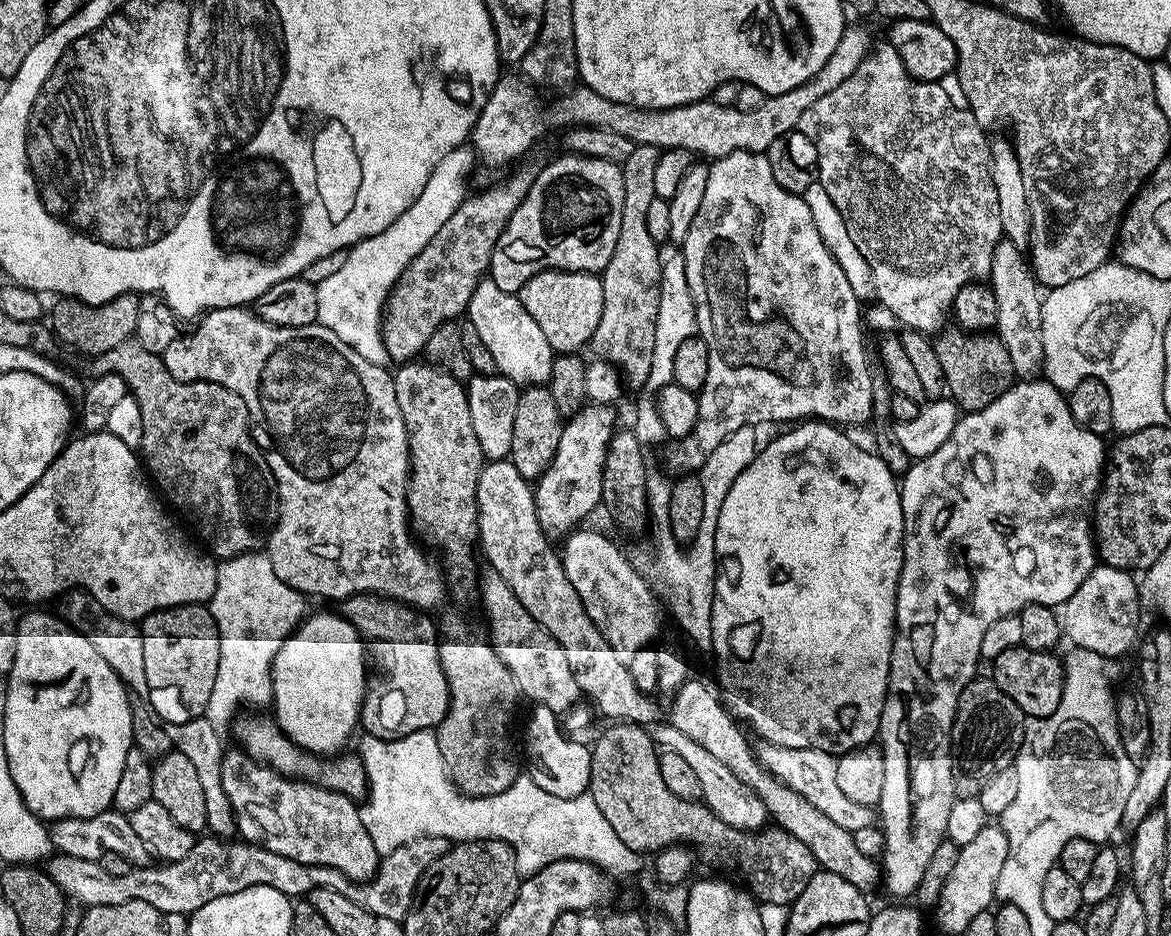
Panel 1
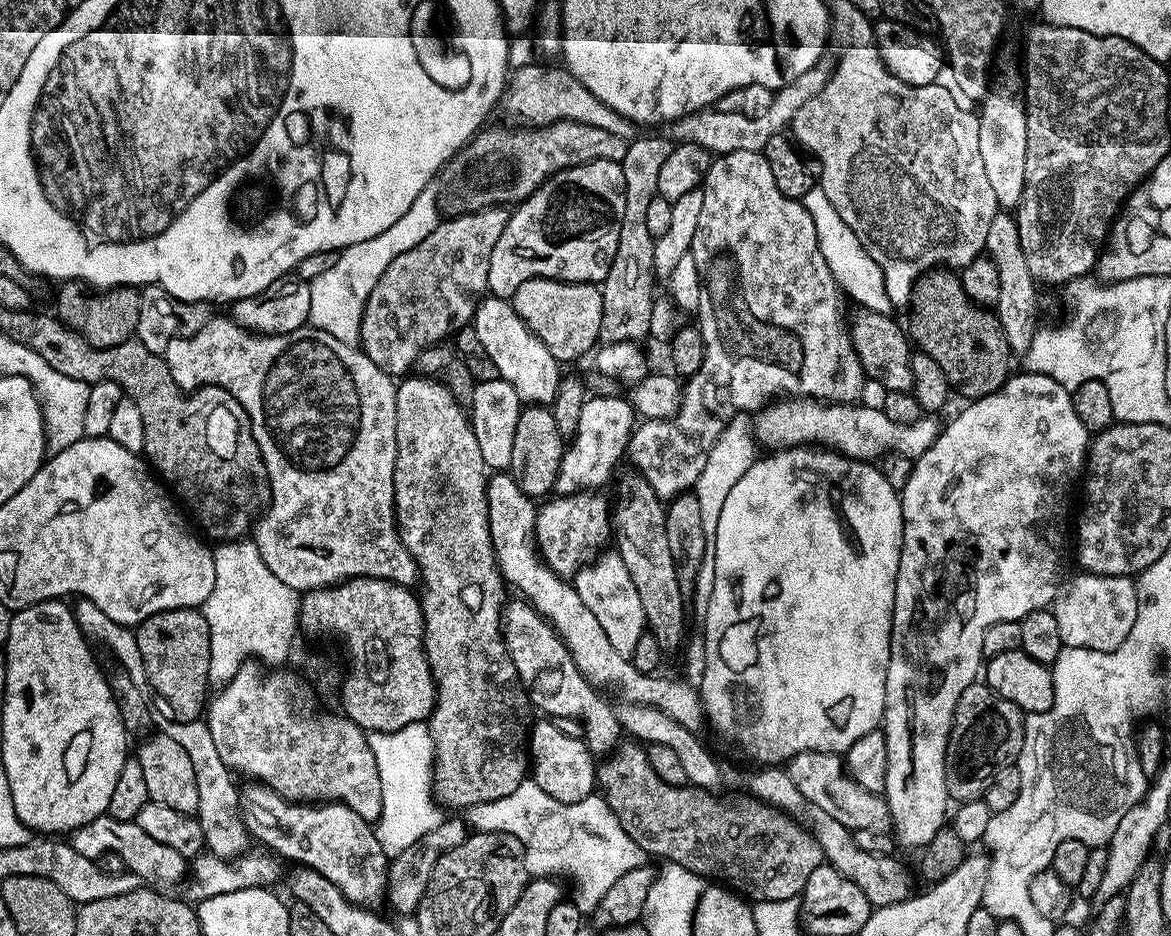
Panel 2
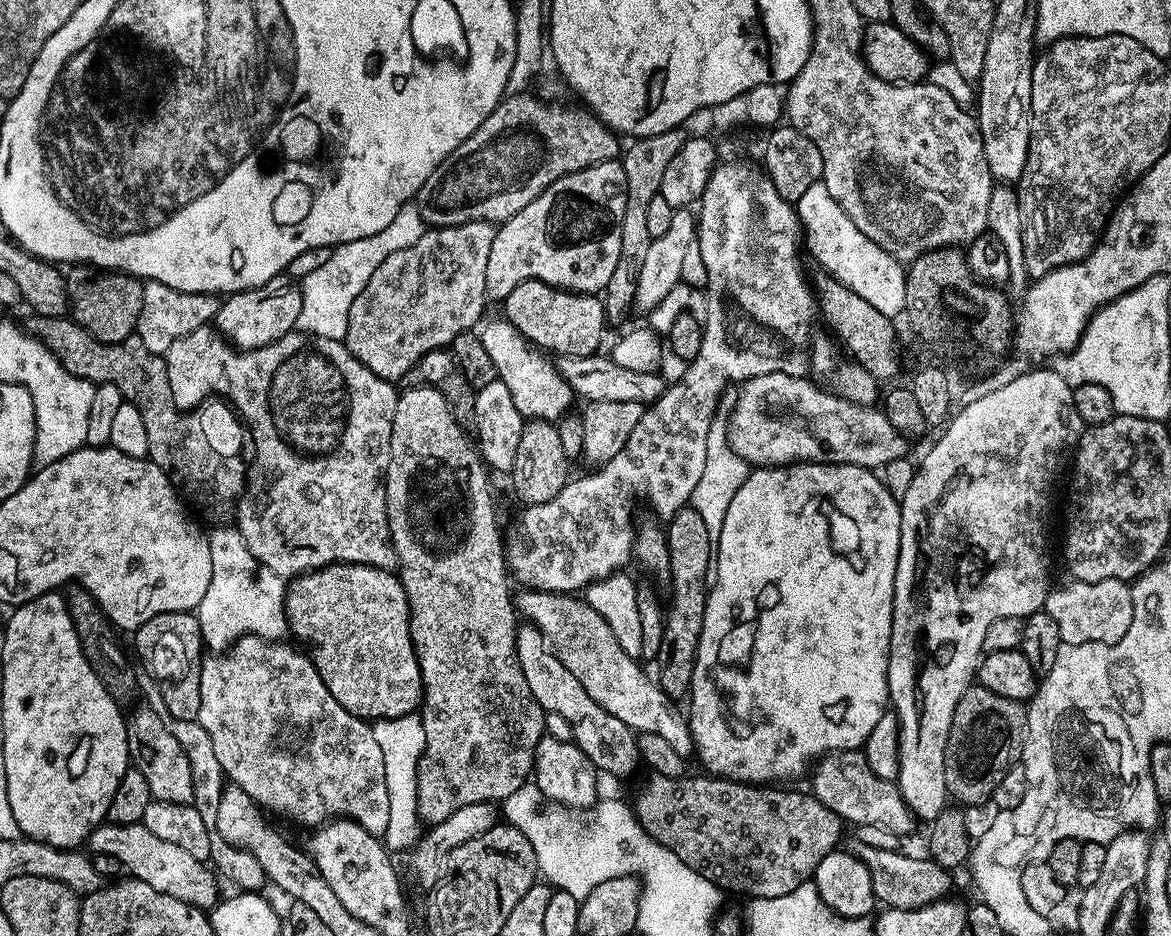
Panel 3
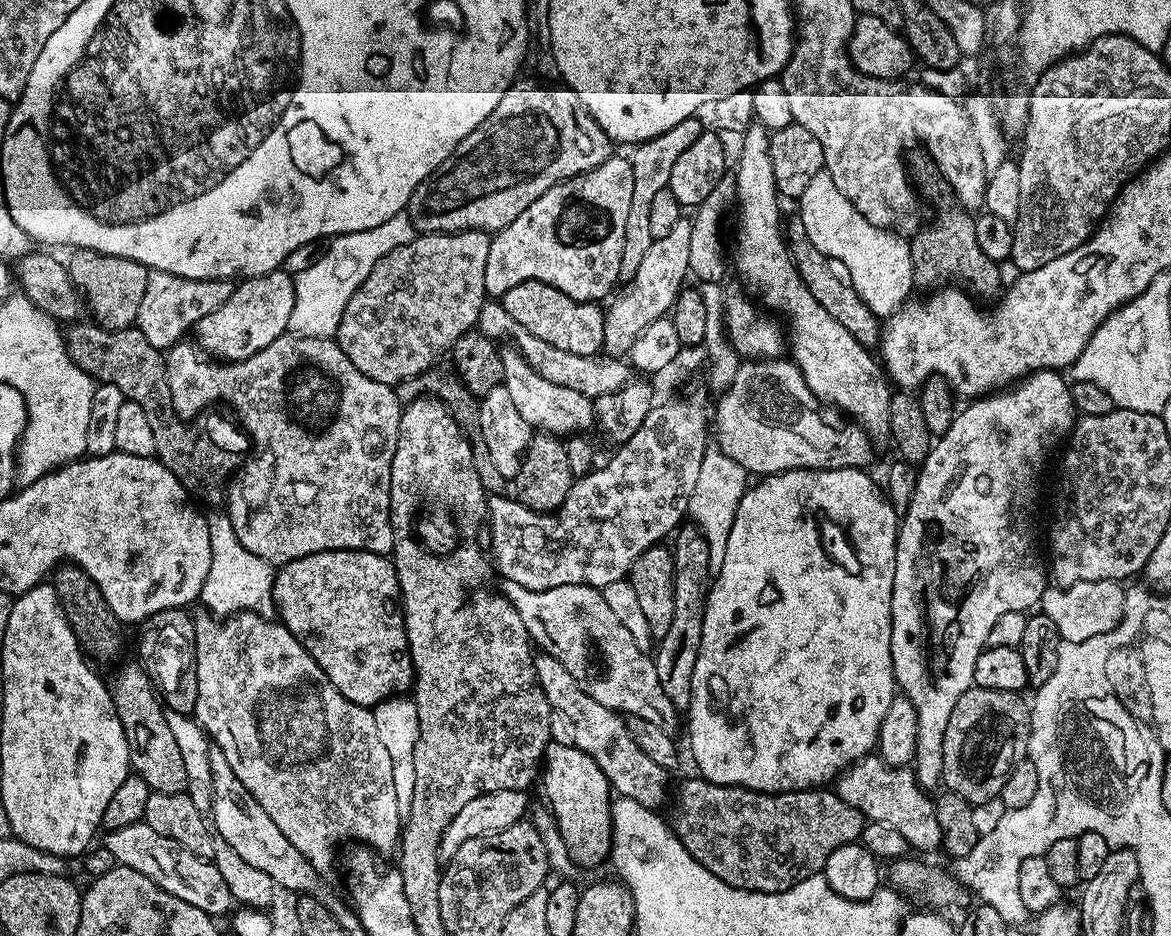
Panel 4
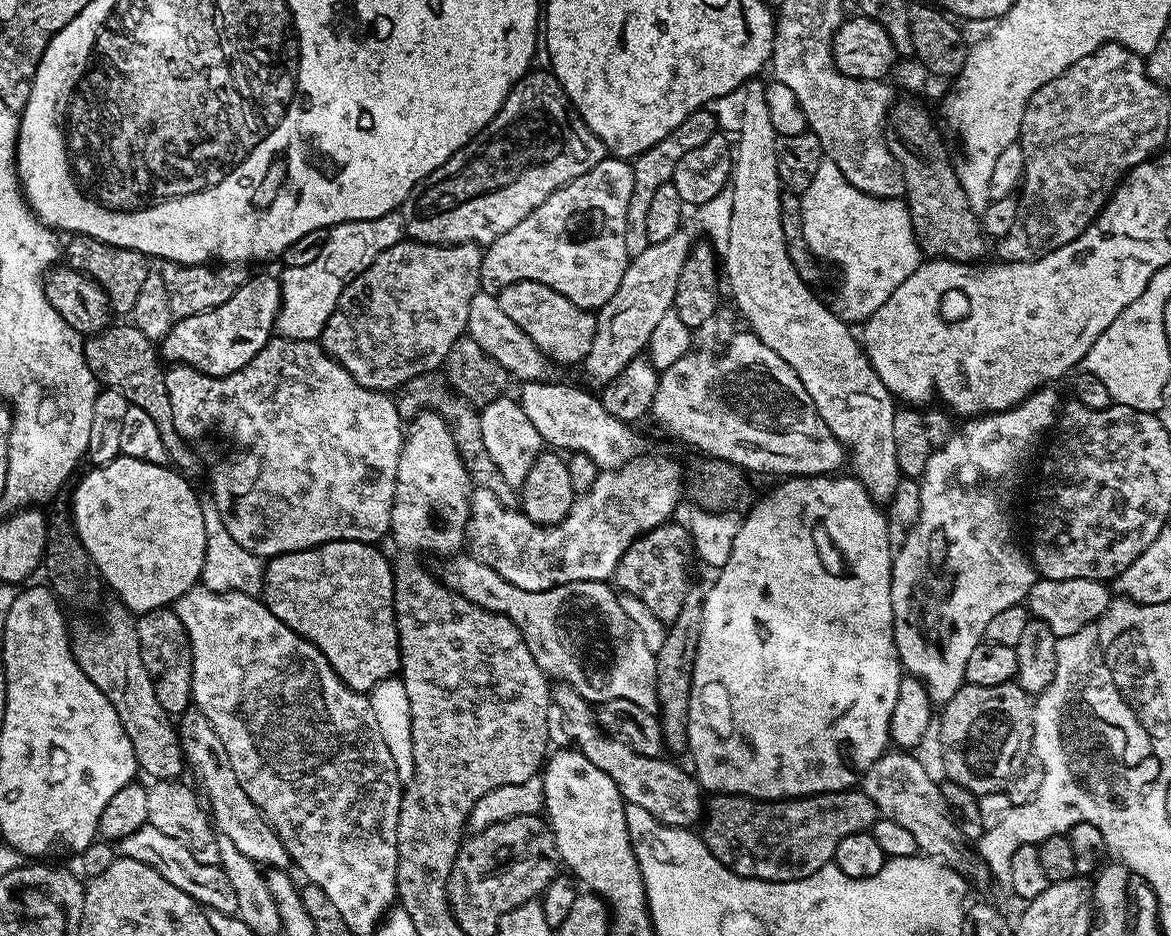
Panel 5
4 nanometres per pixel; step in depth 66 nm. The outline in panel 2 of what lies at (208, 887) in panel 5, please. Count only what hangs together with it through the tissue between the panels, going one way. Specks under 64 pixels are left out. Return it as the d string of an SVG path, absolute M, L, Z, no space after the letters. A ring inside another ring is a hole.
M107 814L94 818L94 822L86 822L86 826L78 826L70 833L70 843L78 854L83 854L85 858L97 860L102 854L113 852L119 854L122 862L126 862L129 872L139 876L141 881L149 882L151 885L161 880L164 884L176 884L185 879L189 871L189 861L178 850L171 849L170 846L162 846L162 842L150 838L142 826L138 826L130 820L115 820Z

